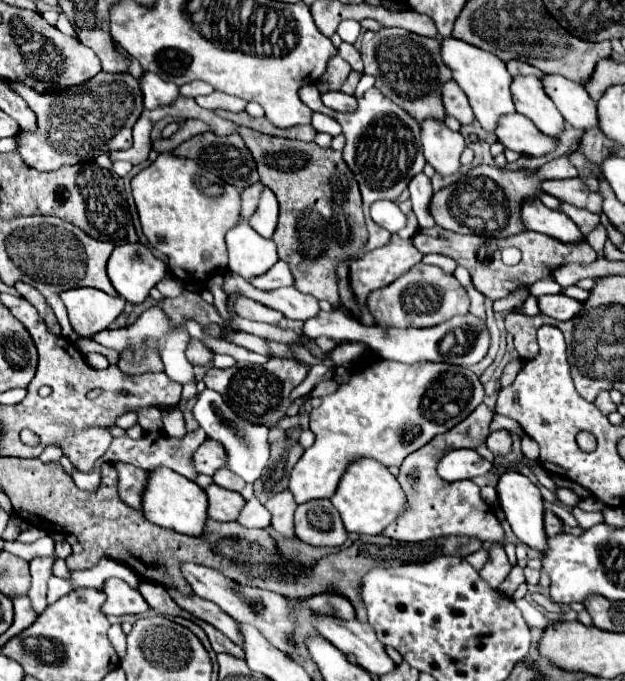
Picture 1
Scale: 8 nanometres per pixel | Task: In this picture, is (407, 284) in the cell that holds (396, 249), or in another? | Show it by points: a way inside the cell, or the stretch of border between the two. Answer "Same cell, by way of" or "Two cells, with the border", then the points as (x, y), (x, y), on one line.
Two cells, with the border (380, 289), (396, 282), (396, 279), (399, 279), (405, 272), (408, 272), (414, 265), (422, 262)

